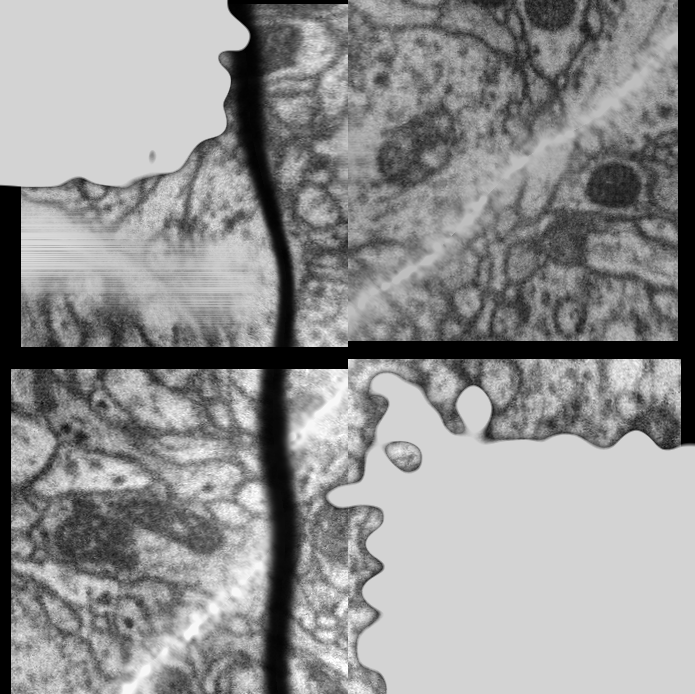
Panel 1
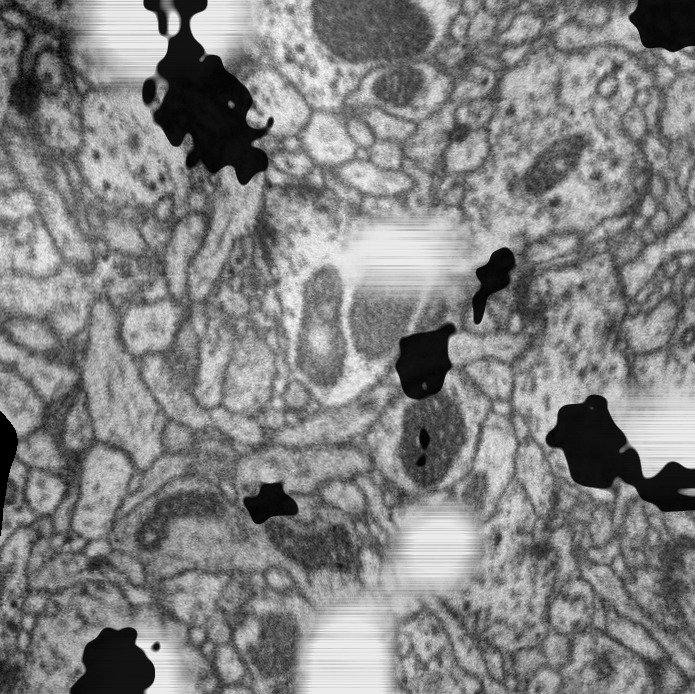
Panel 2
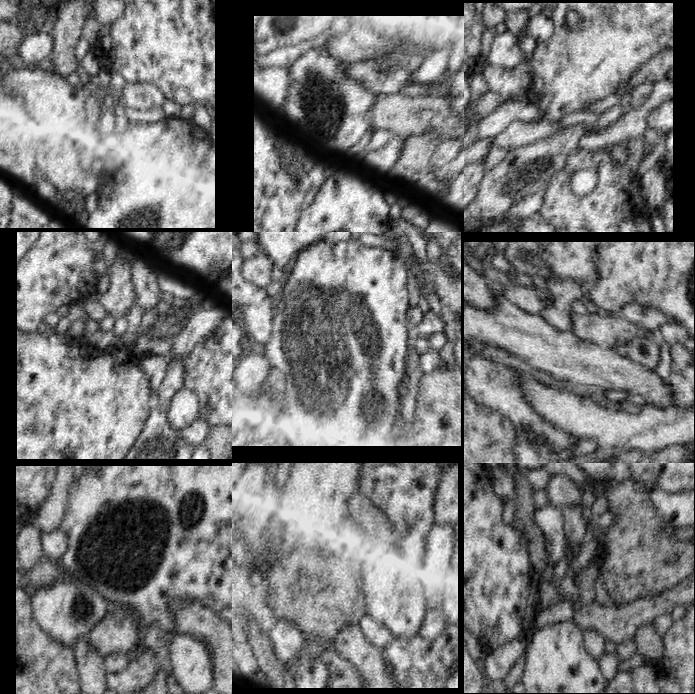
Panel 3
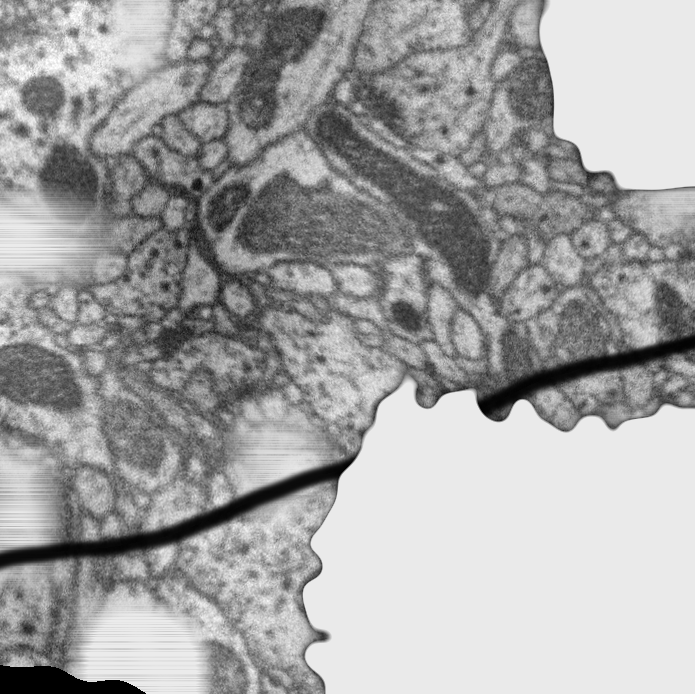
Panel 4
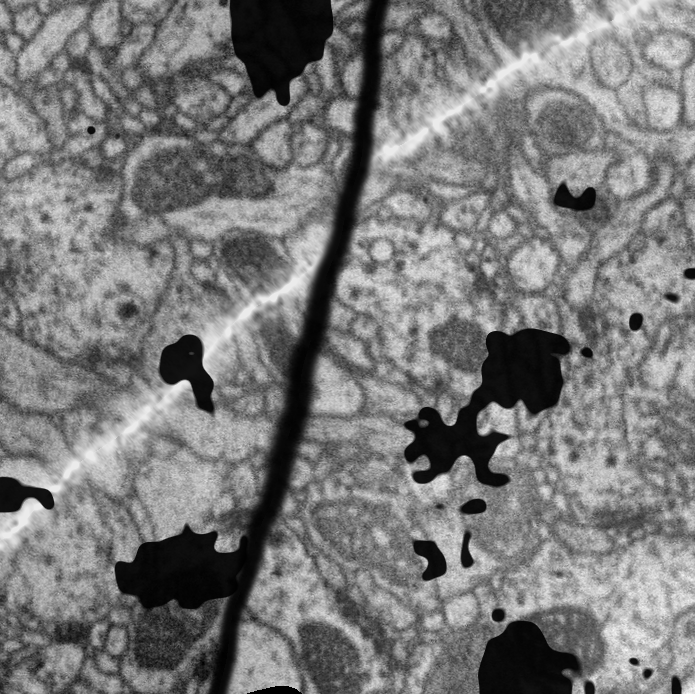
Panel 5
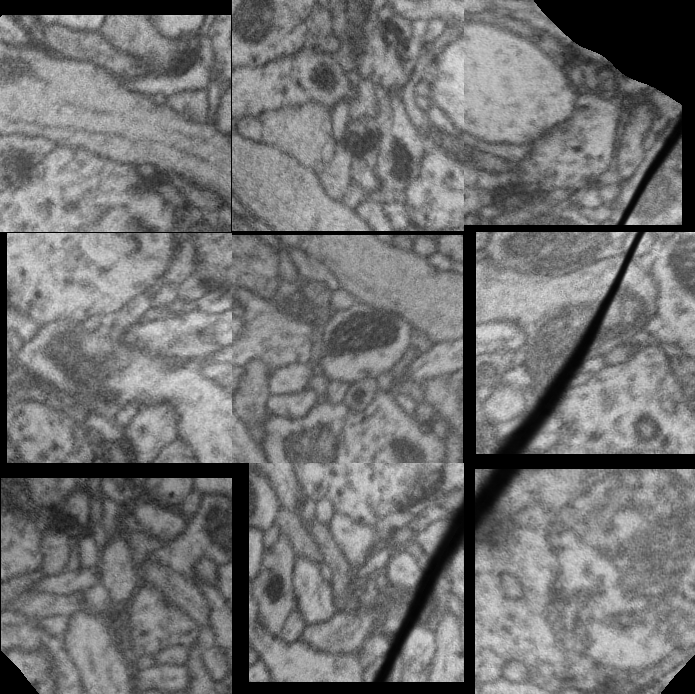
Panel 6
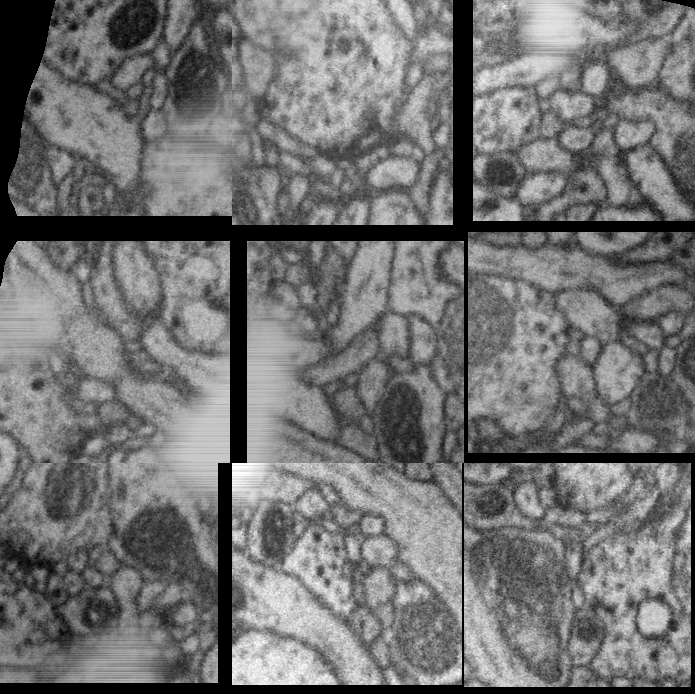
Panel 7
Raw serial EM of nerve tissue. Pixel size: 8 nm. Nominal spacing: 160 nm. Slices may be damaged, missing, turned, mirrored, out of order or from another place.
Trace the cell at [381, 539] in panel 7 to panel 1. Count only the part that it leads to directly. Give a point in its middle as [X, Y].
[256, 496]

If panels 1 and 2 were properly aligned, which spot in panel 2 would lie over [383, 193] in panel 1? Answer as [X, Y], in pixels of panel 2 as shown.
[520, 207]

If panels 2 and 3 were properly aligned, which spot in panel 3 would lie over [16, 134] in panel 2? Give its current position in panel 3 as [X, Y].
[689, 262]

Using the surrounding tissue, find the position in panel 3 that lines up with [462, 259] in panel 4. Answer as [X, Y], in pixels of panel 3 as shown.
[370, 60]

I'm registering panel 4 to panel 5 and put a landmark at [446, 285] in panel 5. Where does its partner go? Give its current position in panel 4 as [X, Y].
[330, 386]

